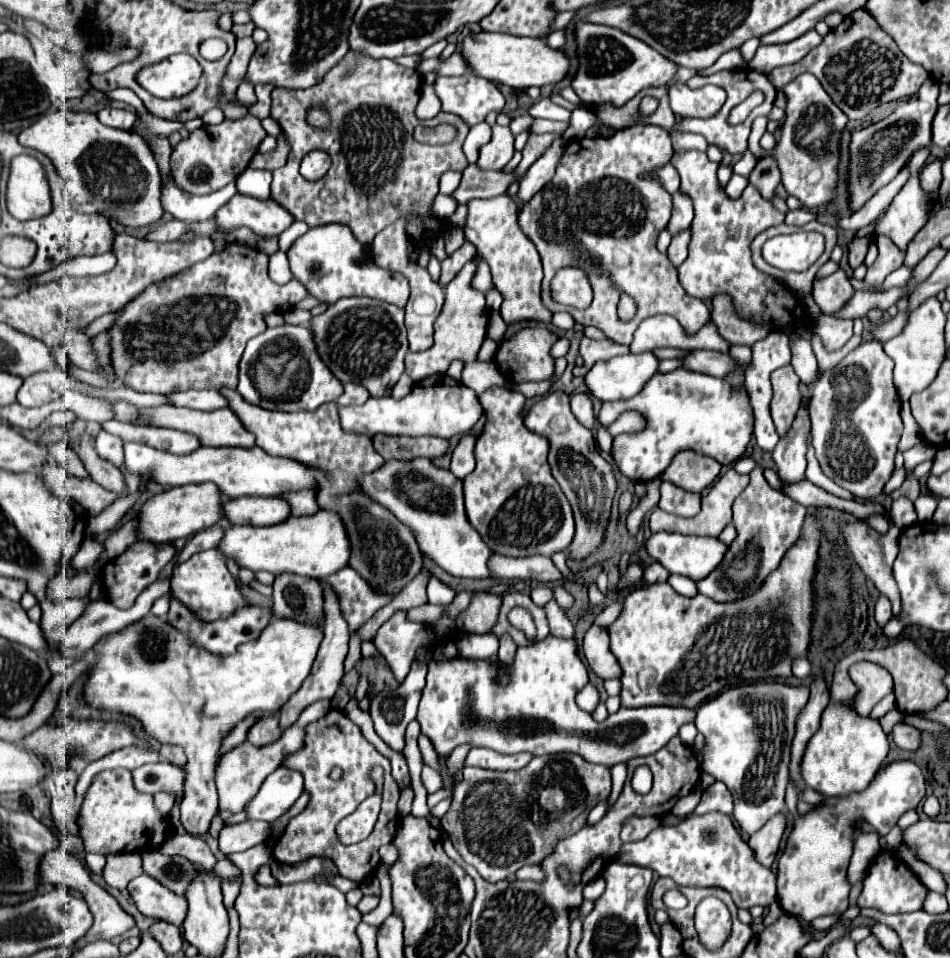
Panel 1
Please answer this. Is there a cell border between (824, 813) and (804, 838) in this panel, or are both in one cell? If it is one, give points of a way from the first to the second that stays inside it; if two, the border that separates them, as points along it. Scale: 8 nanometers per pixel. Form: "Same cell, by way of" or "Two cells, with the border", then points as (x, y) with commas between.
Same cell, by way of (810, 824)

